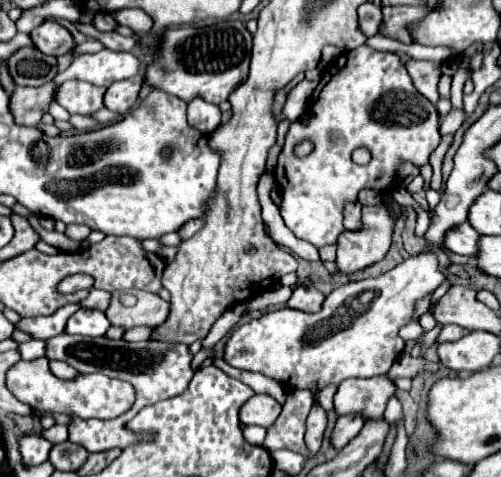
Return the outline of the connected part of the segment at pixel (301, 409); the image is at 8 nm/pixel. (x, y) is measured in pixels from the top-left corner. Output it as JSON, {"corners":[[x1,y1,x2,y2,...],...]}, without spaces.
{"corners":[[290,390,282,414,278,420,268,428,264,448,268,452,274,450,292,450,306,458,312,458,304,444,304,430,306,430,306,416,312,408,312,394,308,390]]}

